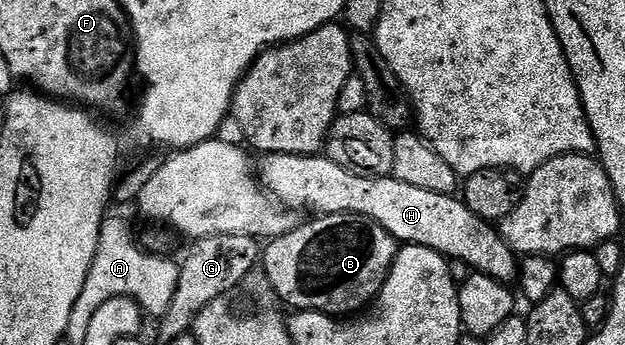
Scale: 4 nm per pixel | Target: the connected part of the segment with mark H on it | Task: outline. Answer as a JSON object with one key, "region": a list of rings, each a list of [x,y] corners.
{"region":[[[262,154],[260,159],[259,181],[264,190],[278,204],[286,208],[294,207],[289,208],[294,212],[306,207],[313,211],[309,213],[314,216],[362,215],[383,225],[383,229],[387,229],[387,233],[391,233],[398,244],[423,245],[448,260],[463,261],[476,274],[498,279],[506,285],[518,278],[517,252],[510,249],[500,230],[490,220],[471,213],[469,206],[456,194],[430,193],[428,189],[415,189],[415,185],[403,185],[403,181],[392,177],[374,179],[372,175],[357,175],[320,154]]]}

